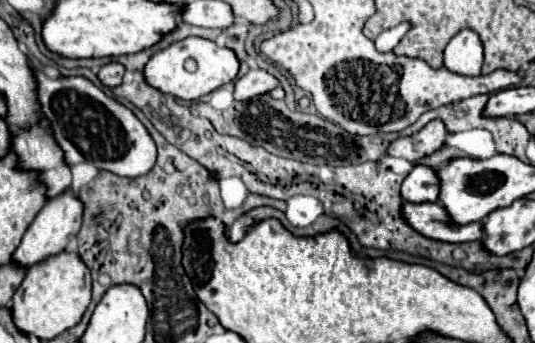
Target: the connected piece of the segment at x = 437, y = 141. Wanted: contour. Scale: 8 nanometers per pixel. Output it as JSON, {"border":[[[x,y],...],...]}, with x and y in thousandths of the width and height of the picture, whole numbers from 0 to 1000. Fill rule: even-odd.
{"border":[[[806,350],[787,385],[761,397],[761,402],[742,402],[738,414],[731,414],[731,426],[723,431],[723,449],[757,461],[764,472],[779,472],[779,466],[824,437],[832,426],[836,397],[839,391],[836,391],[836,373],[828,367],[828,356]]]}

